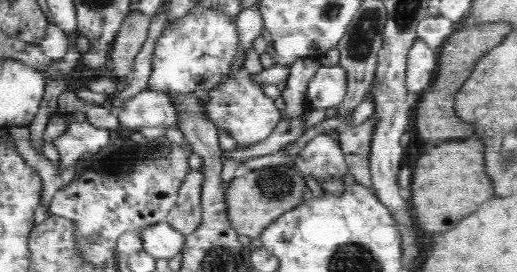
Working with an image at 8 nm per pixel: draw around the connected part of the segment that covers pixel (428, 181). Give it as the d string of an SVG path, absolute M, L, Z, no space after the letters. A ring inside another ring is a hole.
M481 135L451 139L429 147L428 152L420 155L412 169L411 209L415 225L421 235L445 233L453 229L463 217L473 213L483 201L493 193L493 183L485 173L485 144ZM471 193L471 195L469 195Z

